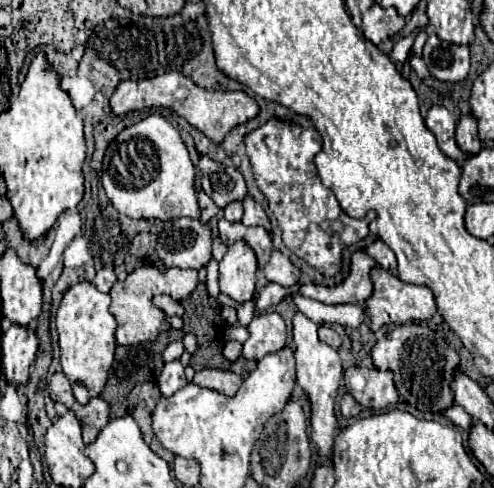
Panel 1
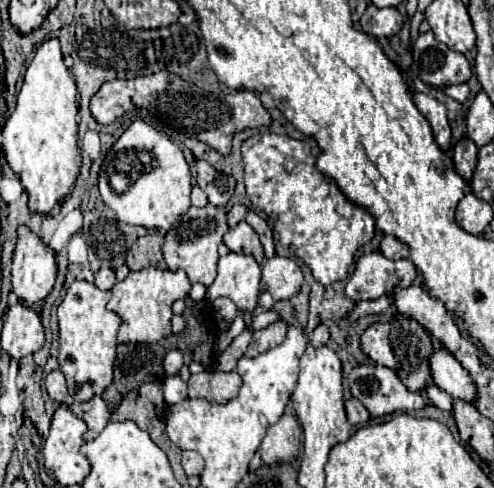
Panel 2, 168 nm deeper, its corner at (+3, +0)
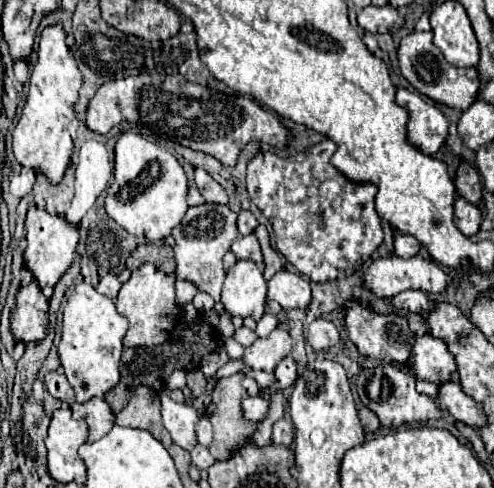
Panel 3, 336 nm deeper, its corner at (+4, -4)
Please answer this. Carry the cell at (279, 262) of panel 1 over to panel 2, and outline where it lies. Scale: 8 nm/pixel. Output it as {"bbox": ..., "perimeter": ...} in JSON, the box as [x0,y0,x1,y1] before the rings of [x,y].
{"bbox":[261,254,303,300],"perimeter":[[[275,254],[263,262],[261,272],[261,282],[267,286],[275,300],[289,300],[301,290],[303,272],[291,258]]]}

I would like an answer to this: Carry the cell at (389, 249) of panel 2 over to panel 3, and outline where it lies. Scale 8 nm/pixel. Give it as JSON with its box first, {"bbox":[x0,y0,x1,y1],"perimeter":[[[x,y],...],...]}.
{"bbox":[394,234,422,258],"perimeter":[[[396,234],[394,238],[394,254],[400,258],[410,258],[420,252],[422,244],[410,234]]]}

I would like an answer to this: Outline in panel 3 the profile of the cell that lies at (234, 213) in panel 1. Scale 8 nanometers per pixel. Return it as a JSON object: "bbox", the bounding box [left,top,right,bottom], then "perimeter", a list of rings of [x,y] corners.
{"bbox":[238,210,258,236],"perimeter":[[[240,210],[240,214],[238,214],[238,230],[240,230],[240,234],[242,236],[252,234],[256,230],[256,226],[258,226],[256,216],[250,210]]]}

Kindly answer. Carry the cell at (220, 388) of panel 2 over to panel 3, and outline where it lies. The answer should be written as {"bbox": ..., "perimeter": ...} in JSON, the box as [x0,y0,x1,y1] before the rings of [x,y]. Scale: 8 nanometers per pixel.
{"bbox":[206,372,260,460],"perimeter":[[[242,372],[228,376],[228,378],[220,378],[216,382],[216,388],[212,392],[212,402],[206,412],[206,416],[210,418],[210,422],[214,426],[214,442],[210,444],[210,450],[216,460],[228,460],[238,448],[242,448],[248,440],[252,440],[252,434],[258,428],[258,422],[244,418],[242,400],[246,396],[258,396],[258,394],[260,394],[260,386],[256,384],[256,380],[252,380],[250,376],[246,376]]]}

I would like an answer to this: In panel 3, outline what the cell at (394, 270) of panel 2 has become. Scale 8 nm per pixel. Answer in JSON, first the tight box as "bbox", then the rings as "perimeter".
{"bbox":[364,256,452,298],"perimeter":[[[388,256],[374,260],[366,274],[364,274],[364,286],[368,286],[374,294],[392,298],[404,290],[426,290],[426,292],[444,292],[452,282],[452,276],[434,260],[426,260],[422,256],[412,256],[412,258],[400,258],[400,256]]]}

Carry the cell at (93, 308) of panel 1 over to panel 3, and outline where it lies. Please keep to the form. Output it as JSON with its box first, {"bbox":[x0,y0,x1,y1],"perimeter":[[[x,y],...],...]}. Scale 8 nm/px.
{"bbox":[58,282,128,402],"perimeter":[[[80,282],[64,308],[62,338],[58,344],[58,356],[64,374],[76,390],[76,400],[86,402],[94,396],[104,396],[120,380],[120,354],[122,338],[128,330],[128,320],[118,314],[114,302],[94,290],[94,286]]]}

